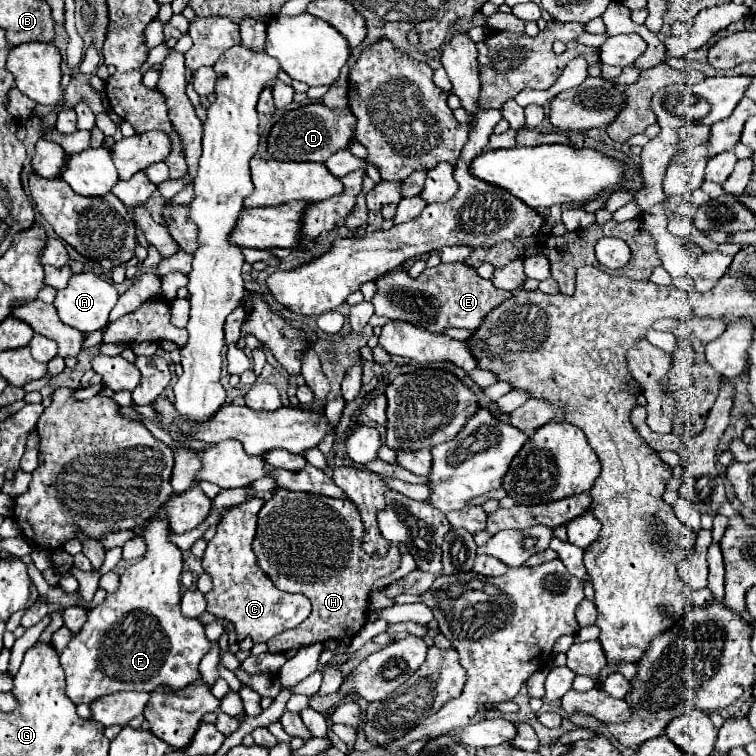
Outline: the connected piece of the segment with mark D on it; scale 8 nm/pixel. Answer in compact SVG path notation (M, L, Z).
M309 104L283 114L269 132L267 152L281 162L325 162L337 150L347 148L355 132L355 116L349 108L331 110L325 104Z

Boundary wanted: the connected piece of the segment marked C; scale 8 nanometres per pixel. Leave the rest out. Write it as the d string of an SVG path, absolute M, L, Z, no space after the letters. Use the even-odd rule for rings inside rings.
M253 496L243 504L225 508L217 524L217 534L207 544L203 556L203 570L213 578L213 588L205 594L207 610L219 618L233 622L239 642L247 636L251 636L253 642L267 642L279 632L299 626L311 614L311 602L307 600L307 596L277 590L257 564L251 542L257 528L257 512L261 510L263 502L263 498Z

